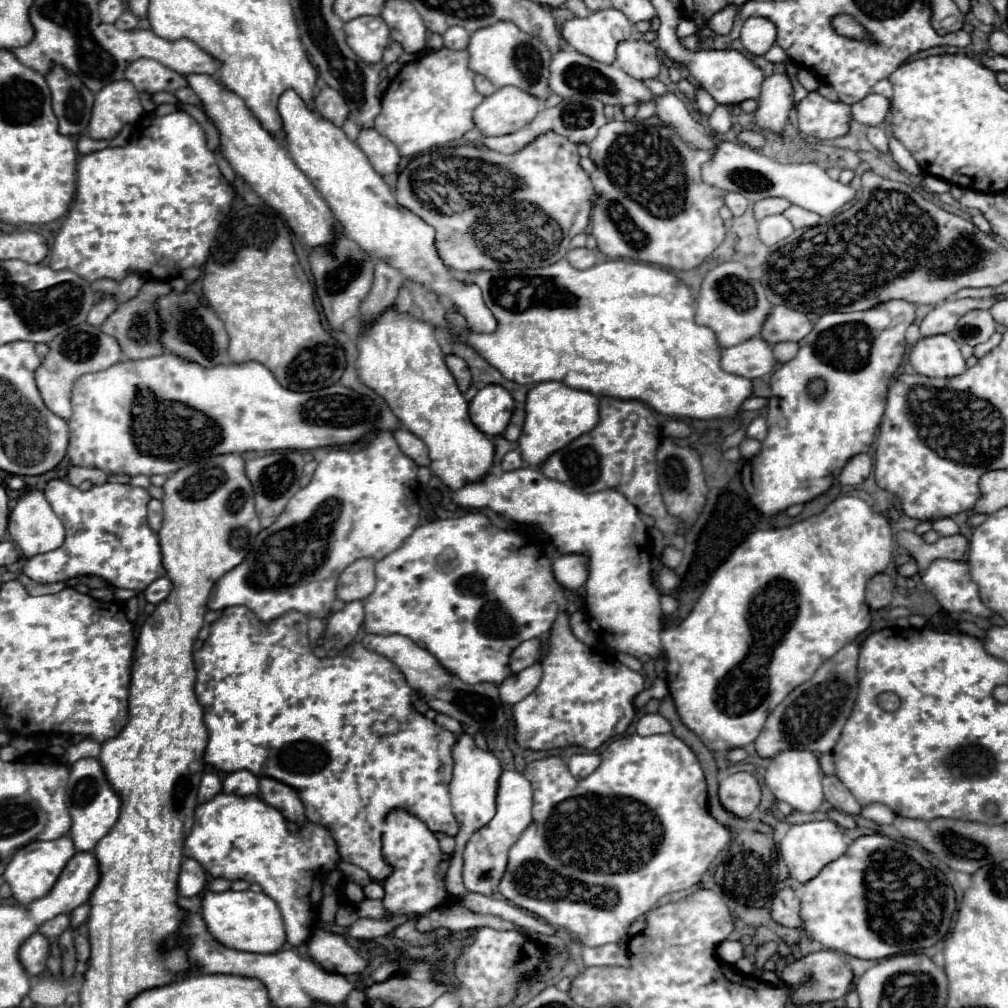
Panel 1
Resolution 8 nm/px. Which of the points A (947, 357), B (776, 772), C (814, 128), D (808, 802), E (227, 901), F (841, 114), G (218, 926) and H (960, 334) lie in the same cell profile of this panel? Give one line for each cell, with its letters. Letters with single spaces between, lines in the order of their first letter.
A
B D
C F
E G
H

